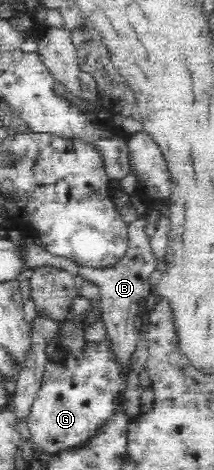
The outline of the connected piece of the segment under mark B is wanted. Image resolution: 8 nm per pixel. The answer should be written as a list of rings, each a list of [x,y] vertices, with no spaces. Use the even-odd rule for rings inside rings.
[[[137,218],[128,226],[128,249],[126,255],[119,259],[115,265],[107,268],[89,268],[77,265],[69,258],[57,258],[49,254],[43,247],[39,247],[35,241],[17,240],[24,251],[23,265],[25,269],[33,270],[35,267],[51,265],[55,268],[70,272],[73,276],[81,275],[86,282],[97,285],[100,290],[99,310],[101,319],[106,327],[107,337],[113,339],[113,349],[116,349],[117,360],[127,363],[132,359],[138,343],[138,334],[135,327],[135,318],[142,314],[145,299],[154,291],[149,282],[149,277],[161,266],[155,258],[150,247],[150,238],[145,234],[145,227],[149,224],[147,219]]]

